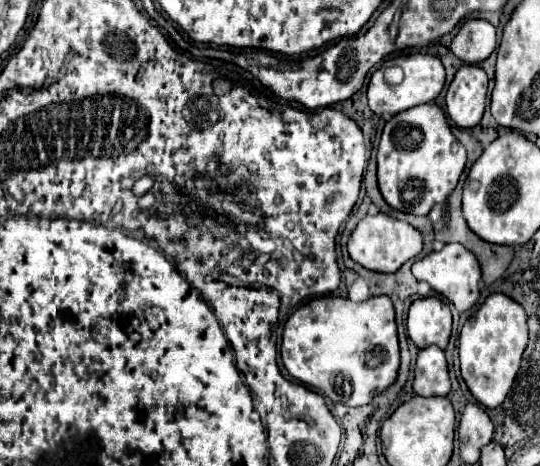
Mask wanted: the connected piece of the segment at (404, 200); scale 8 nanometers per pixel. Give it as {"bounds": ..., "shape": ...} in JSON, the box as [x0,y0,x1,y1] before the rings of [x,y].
{"bounds":[377,104,465,216],"shape":[[[437,104],[413,106],[387,120],[379,150],[377,176],[383,198],[391,208],[417,216],[429,214],[435,204],[445,204],[465,170],[465,148],[451,134],[445,112]]]}

